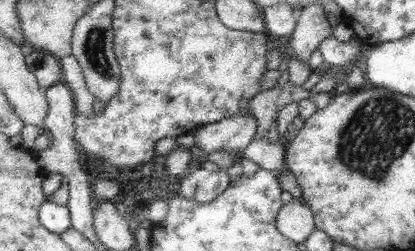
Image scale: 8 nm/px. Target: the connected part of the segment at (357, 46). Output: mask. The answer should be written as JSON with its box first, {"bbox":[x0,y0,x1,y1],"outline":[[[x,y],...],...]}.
{"bbox":[317,35,362,68],"outline":[[[333,35],[320,42],[317,52],[324,58],[325,68],[336,65],[342,67],[352,63],[362,53],[362,41],[356,37],[342,42]]]}

